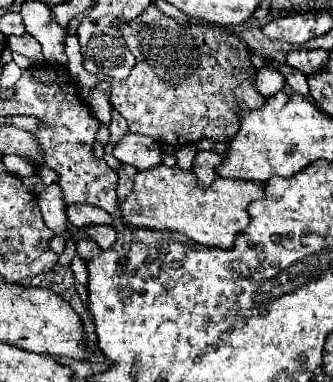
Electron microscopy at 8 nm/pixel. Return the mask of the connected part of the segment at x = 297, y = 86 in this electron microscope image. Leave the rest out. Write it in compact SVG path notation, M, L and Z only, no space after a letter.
M279 63L277 71L281 71L281 75L285 75L285 83L287 83L295 93L301 93L303 97L309 99L307 77L305 77L301 71L295 71L293 67L289 67L289 65L285 65L285 63Z

